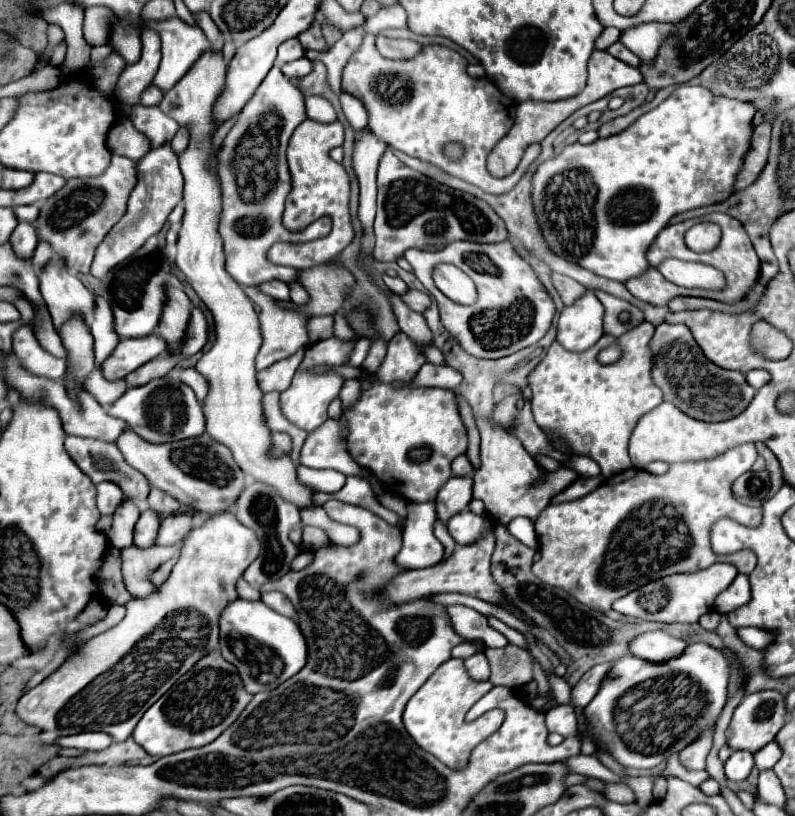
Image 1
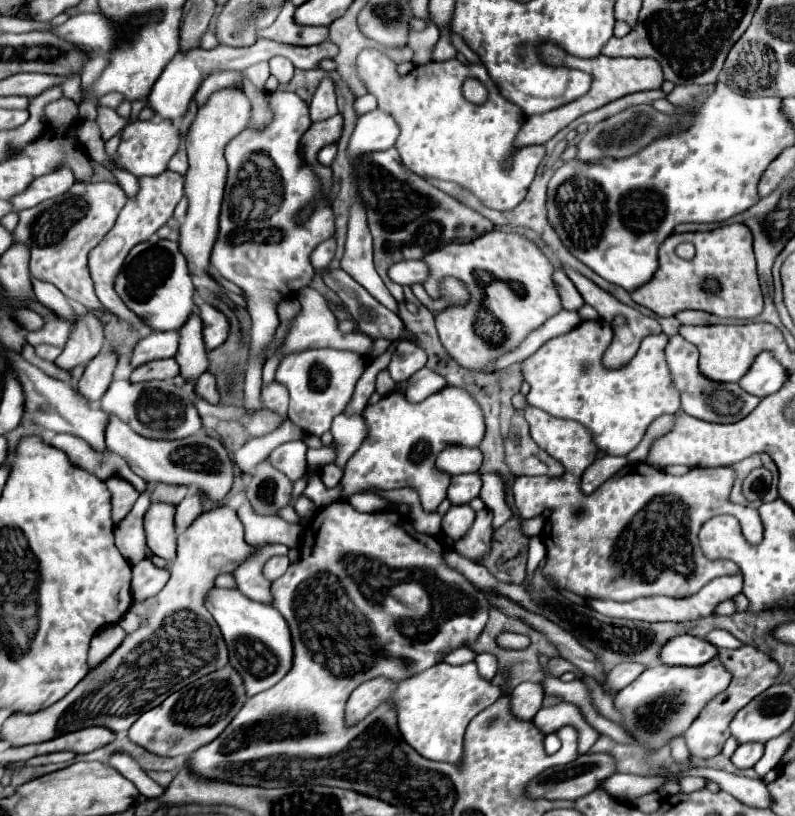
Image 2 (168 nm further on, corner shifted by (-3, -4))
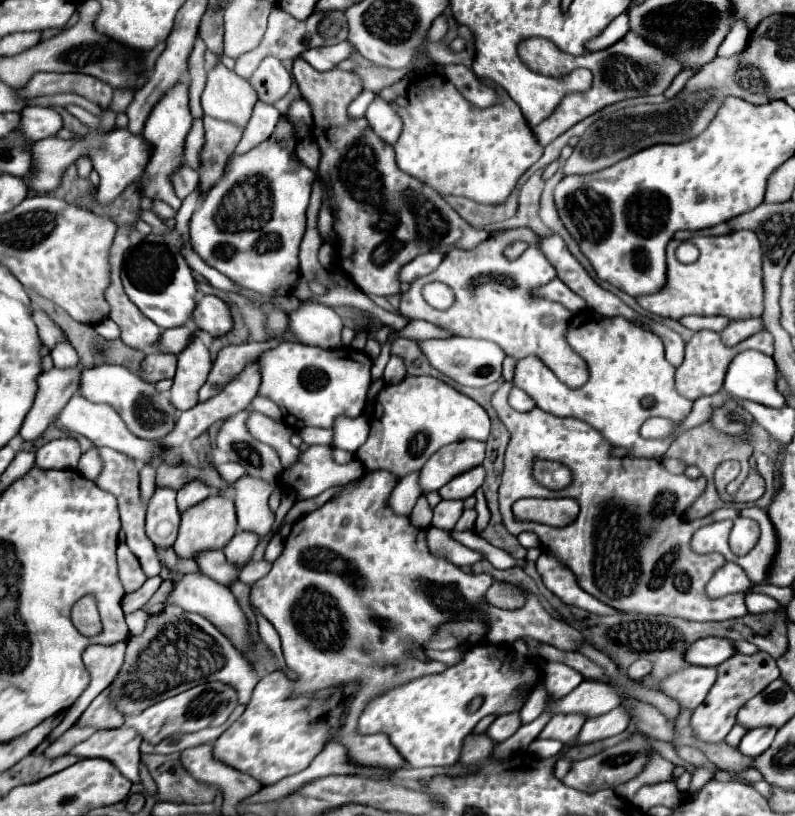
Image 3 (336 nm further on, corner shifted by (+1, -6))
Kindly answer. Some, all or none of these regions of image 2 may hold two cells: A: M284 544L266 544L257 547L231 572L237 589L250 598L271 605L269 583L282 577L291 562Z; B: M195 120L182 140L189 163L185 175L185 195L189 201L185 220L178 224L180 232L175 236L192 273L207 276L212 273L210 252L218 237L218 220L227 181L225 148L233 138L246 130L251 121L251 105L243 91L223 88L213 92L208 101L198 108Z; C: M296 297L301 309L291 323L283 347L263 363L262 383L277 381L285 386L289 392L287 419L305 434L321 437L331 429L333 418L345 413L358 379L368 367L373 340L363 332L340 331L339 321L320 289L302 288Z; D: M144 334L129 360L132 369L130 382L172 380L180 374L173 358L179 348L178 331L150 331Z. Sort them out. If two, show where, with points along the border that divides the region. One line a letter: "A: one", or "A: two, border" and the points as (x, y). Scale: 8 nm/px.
A: two, border (286, 555), (273, 555), (262, 566), (262, 574), (269, 582)
B: one
C: two, border (367, 356), (353, 350), (329, 346), (287, 352), (277, 363), (274, 380)
D: two, border (172, 357), (152, 359), (133, 368)

